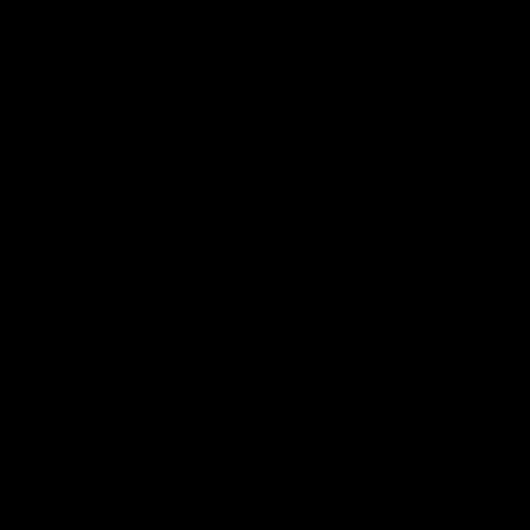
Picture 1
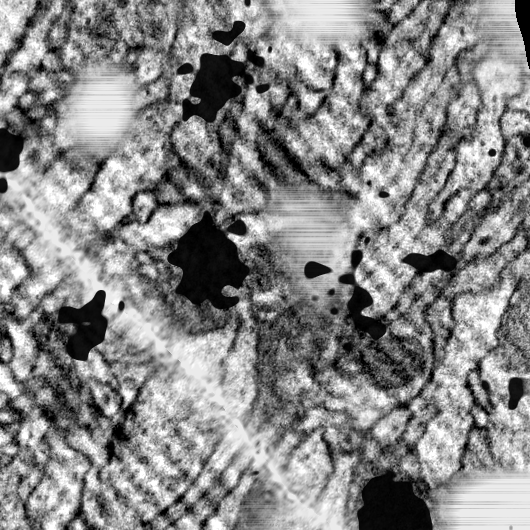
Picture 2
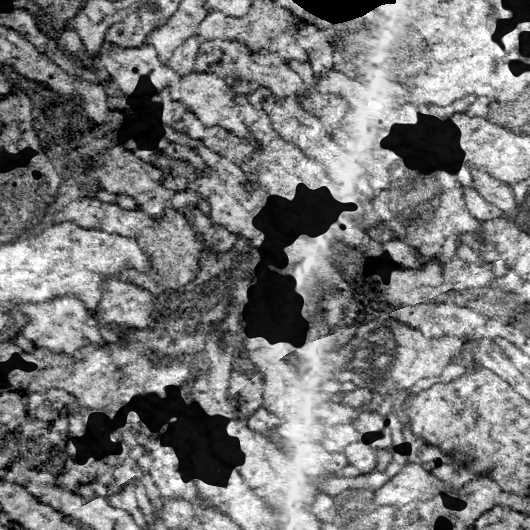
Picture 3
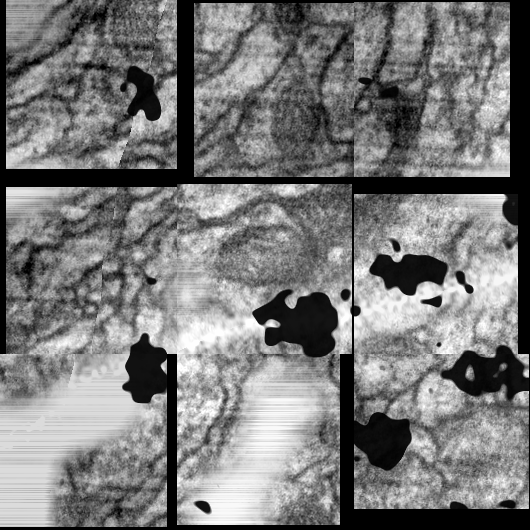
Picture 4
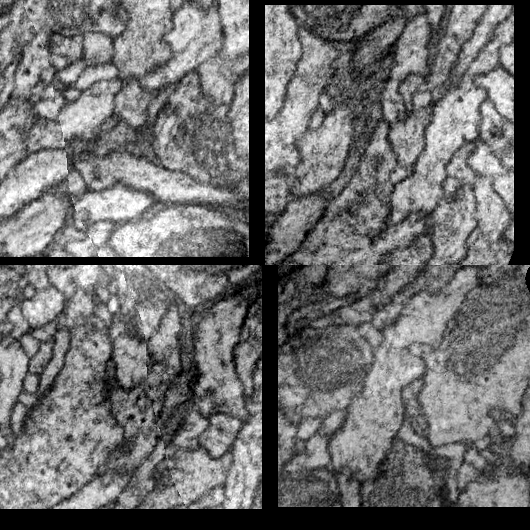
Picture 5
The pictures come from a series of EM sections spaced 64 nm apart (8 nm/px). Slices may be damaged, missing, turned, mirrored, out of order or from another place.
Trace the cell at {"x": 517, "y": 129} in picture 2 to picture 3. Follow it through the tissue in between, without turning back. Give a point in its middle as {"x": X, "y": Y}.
{"x": 182, "y": 62}

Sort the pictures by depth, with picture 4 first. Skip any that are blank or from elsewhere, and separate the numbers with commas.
4, 5, 3, 2

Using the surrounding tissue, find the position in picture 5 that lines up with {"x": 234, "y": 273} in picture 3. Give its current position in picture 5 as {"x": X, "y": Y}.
{"x": 242, "y": 199}

